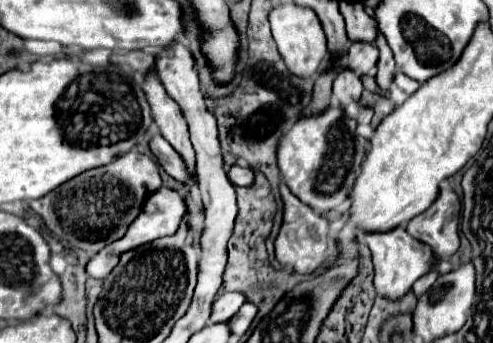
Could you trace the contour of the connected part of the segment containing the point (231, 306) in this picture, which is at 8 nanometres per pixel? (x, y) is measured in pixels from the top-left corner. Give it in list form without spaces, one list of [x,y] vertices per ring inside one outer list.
[[[224,293],[220,297],[216,297],[216,303],[212,305],[212,319],[208,323],[222,323],[222,321],[230,321],[238,309],[246,303],[246,295],[244,293]]]

